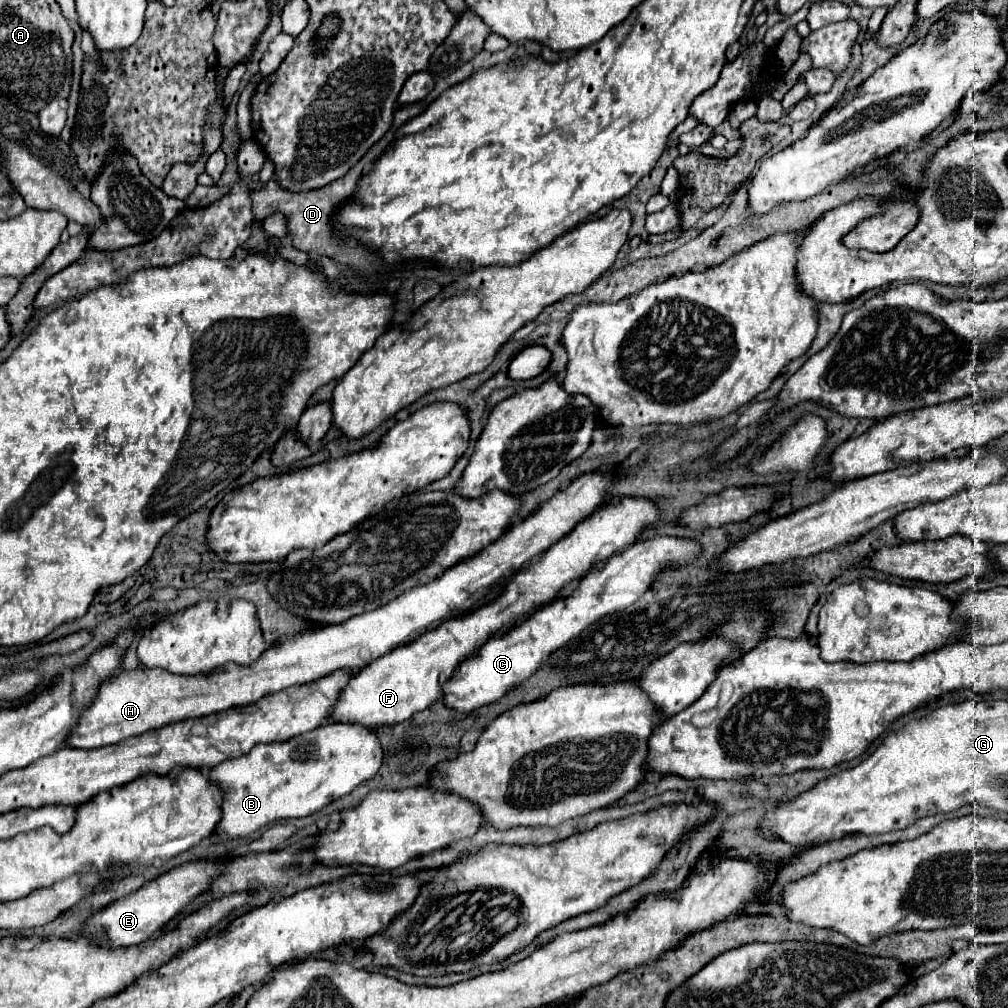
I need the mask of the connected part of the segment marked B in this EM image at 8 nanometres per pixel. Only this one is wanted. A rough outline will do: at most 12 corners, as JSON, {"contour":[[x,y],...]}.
{"contour":[[327,723],[209,771],[217,833],[307,817],[373,779],[373,729]]}

